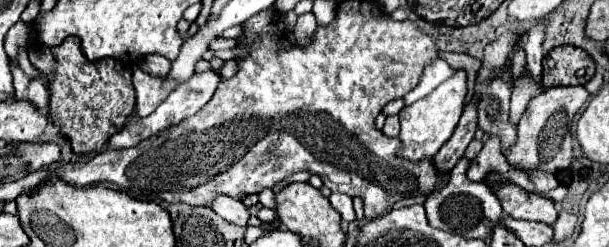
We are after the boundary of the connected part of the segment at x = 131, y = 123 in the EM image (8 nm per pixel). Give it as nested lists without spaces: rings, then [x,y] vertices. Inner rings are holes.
[[[205,71],[205,73],[195,73],[187,83],[181,83],[177,89],[173,89],[171,91],[171,95],[151,113],[151,115],[147,115],[147,117],[139,117],[139,115],[131,115],[129,117],[129,121],[125,123],[125,127],[121,129],[121,131],[117,131],[111,139],[109,139],[109,143],[107,143],[107,149],[113,149],[113,151],[123,151],[123,149],[127,149],[127,147],[133,147],[133,145],[137,145],[137,143],[141,143],[143,139],[149,139],[149,137],[153,137],[153,135],[157,135],[157,133],[161,133],[161,131],[165,131],[165,129],[169,129],[169,127],[173,127],[173,125],[177,125],[177,123],[181,123],[183,119],[187,119],[187,117],[191,117],[191,115],[195,115],[211,97],[213,97],[213,93],[215,93],[215,89],[217,89],[217,85],[219,85],[219,77],[213,73],[213,71]]]

